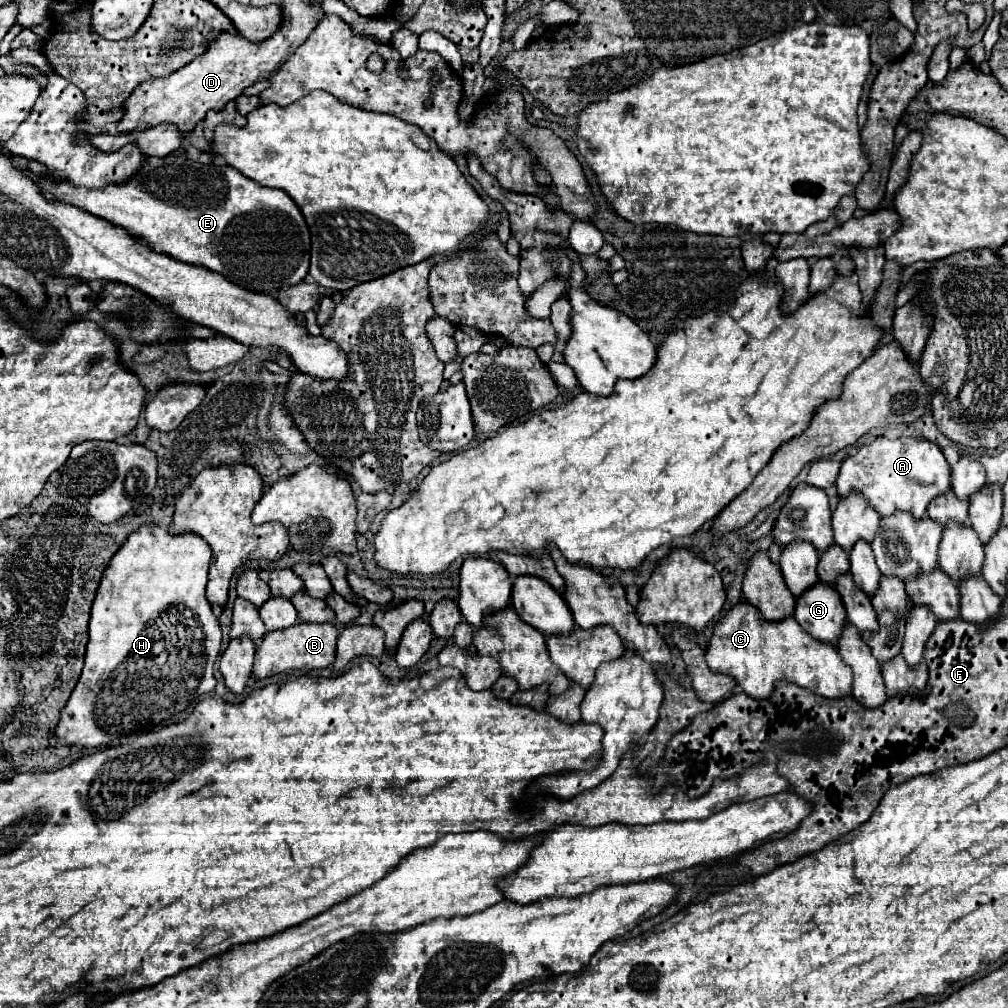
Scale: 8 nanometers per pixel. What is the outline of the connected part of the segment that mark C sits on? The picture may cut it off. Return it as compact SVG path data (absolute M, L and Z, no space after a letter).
M749 602L735 604L713 628L705 660L711 670L725 672L735 678L745 694L765 700L777 680L793 682L823 698L837 700L851 694L851 668L843 662L833 642L823 642L807 634L791 616L781 622L769 622Z

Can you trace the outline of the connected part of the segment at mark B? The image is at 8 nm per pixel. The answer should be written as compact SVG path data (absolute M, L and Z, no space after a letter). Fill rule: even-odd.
M299 622L291 628L267 632L261 644L255 652L255 666L253 674L257 678L269 678L273 674L285 672L285 670L313 670L313 668L325 668L335 660L335 642L337 642L337 626L333 622L323 624L309 624Z

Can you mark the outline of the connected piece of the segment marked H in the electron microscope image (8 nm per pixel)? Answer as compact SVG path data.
M143 524L139 530L129 534L127 542L115 552L115 556L111 558L111 562L107 564L107 568L105 568L105 572L101 576L97 596L95 596L93 608L91 608L89 644L87 644L87 654L85 654L85 668L83 668L83 674L81 674L81 678L79 678L67 706L61 712L61 720L59 720L59 726L57 726L57 738L63 738L69 744L83 744L87 748L113 746L113 744L121 742L121 738L161 730L177 714L181 714L187 708L195 706L199 702L199 698L203 698L203 694L215 690L217 680L213 676L213 664L215 664L215 658L217 658L217 654L221 650L221 624L219 624L217 616L213 614L209 600L205 598L209 560L211 560L211 546L205 540L201 540L201 536L197 536L193 532L173 534L167 528L161 528L157 524Z

